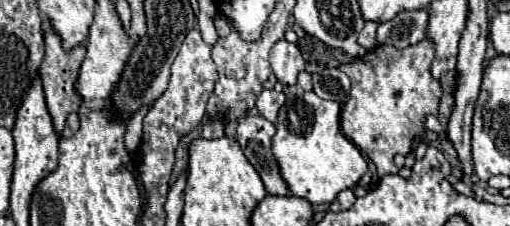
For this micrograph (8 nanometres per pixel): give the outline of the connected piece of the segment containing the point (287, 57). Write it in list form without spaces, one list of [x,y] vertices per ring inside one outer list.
[[[278,40],[270,52],[272,72],[284,86],[294,86],[298,74],[304,70],[304,58],[296,44],[288,40]]]

